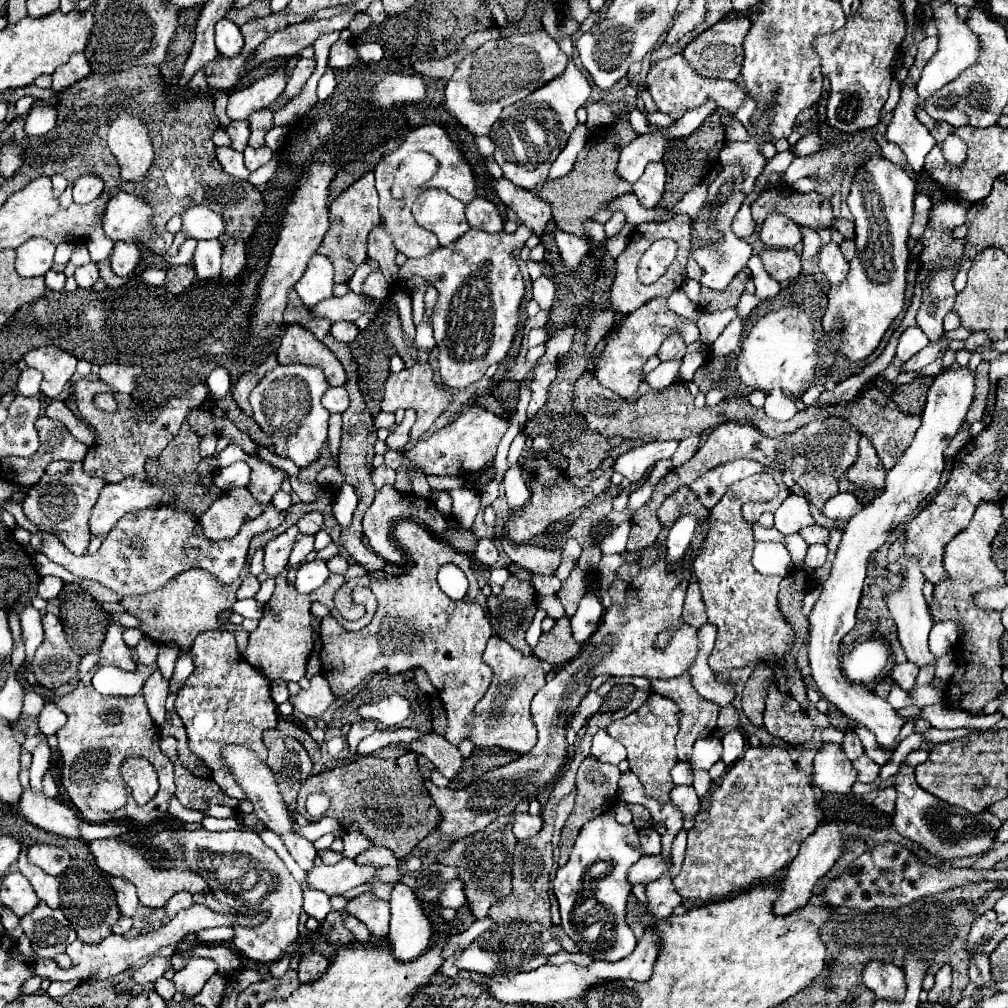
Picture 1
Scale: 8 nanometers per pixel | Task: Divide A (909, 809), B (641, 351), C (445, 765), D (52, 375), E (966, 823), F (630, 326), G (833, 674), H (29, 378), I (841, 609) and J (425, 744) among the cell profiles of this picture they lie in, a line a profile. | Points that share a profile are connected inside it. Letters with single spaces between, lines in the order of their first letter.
A E
B F
C J
D
G I
H

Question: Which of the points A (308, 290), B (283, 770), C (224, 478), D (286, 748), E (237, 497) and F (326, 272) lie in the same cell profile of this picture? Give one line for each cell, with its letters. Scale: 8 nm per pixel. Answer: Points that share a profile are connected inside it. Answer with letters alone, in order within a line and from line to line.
A F
B D
C
E

